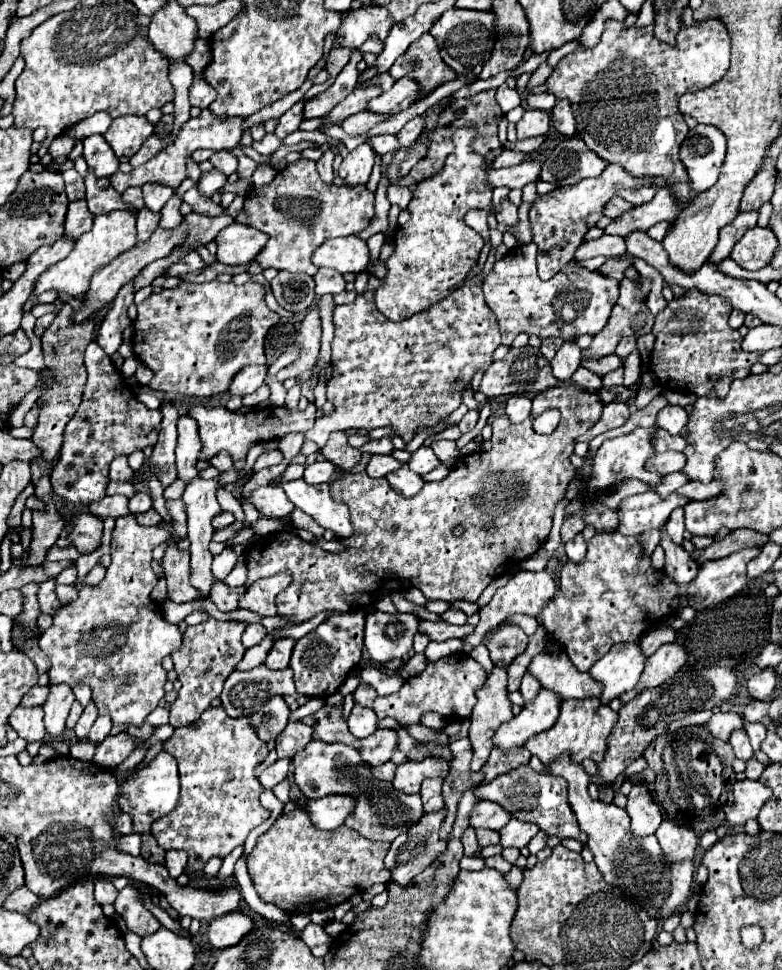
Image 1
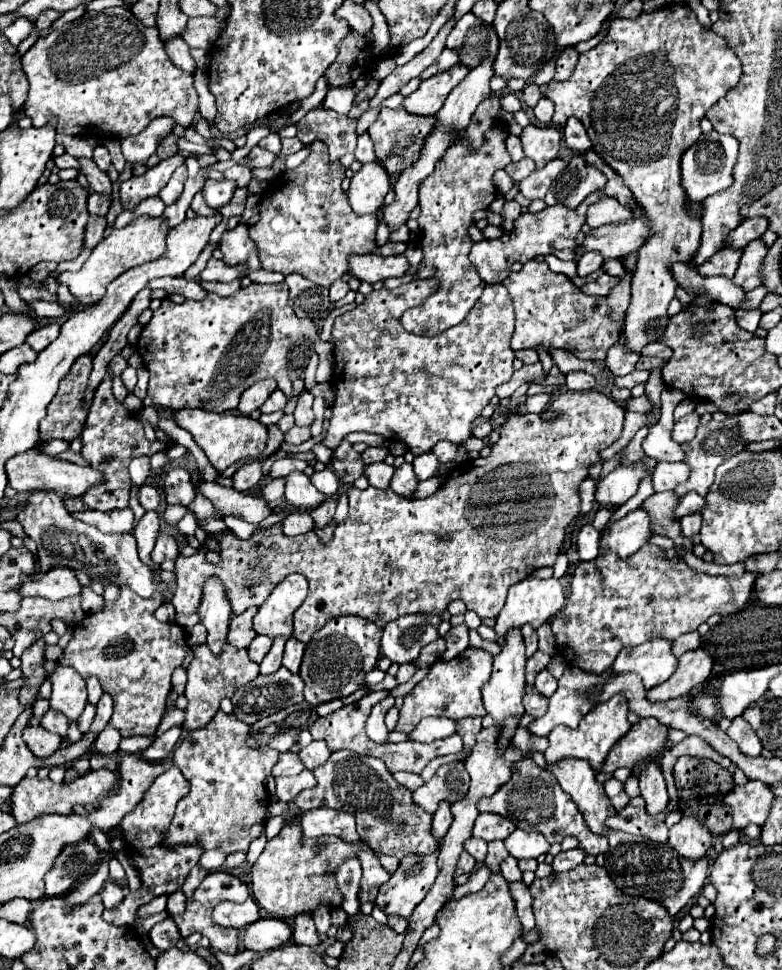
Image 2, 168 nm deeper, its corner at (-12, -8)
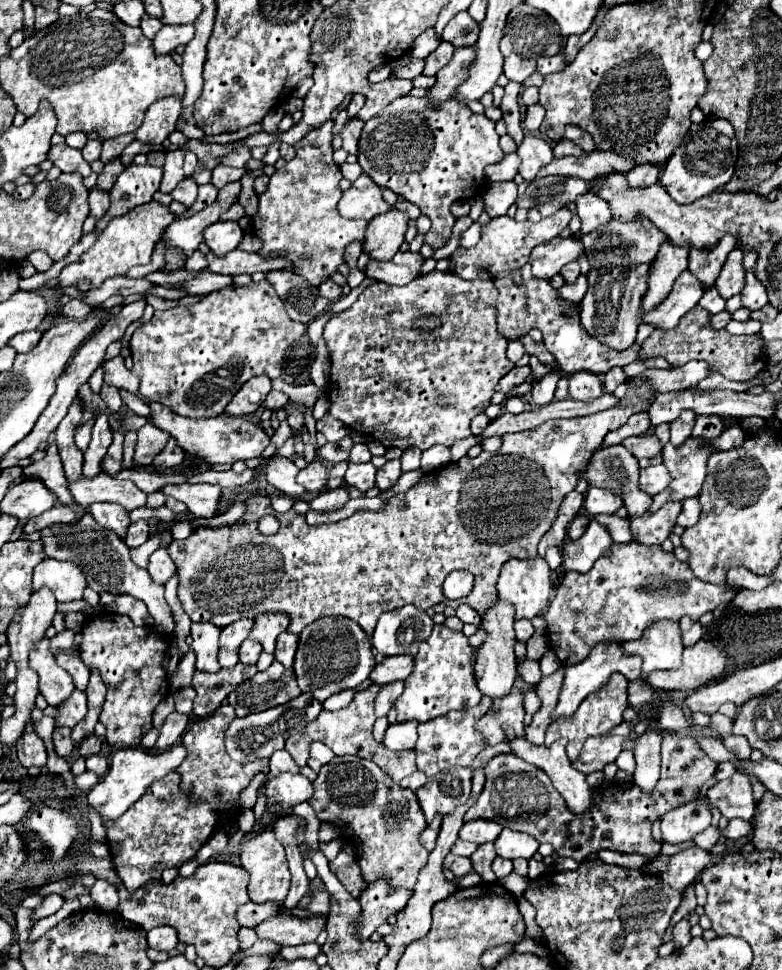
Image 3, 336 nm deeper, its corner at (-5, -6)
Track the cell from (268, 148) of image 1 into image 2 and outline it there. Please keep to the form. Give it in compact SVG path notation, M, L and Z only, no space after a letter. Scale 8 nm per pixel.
M253 146L253 150L249 152L249 168L271 168L271 164L275 162L277 156L273 156L271 152L259 148L259 146Z

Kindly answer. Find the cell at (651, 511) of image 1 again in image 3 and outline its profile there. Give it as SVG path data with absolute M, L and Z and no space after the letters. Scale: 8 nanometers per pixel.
M594 518L590 520L588 530L578 538L578 540L566 540L562 546L562 566L566 570L578 570L578 572L588 572L594 562L608 554L612 550L612 536L606 526L596 522Z

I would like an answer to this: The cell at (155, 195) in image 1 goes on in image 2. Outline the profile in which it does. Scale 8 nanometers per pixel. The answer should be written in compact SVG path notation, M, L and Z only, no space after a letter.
M183 164L181 168L177 168L177 170L175 170L175 174L173 174L173 176L171 176L171 180L167 182L167 186L159 192L161 200L163 200L167 206L169 206L169 204L173 204L173 202L181 196L185 180L187 180L187 168L185 168L185 164Z

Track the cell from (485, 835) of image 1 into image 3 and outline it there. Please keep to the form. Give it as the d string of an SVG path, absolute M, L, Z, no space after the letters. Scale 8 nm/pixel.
M492 842L482 844L482 846L476 850L476 854L470 856L472 868L482 876L484 882L496 882L496 880L498 880L496 874L492 872L492 868L490 868L490 864L492 864L494 858L496 858L496 850L494 850L494 844L492 844Z

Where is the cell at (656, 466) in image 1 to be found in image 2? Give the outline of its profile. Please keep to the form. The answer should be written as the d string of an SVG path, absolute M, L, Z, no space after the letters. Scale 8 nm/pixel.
M659 462L653 472L653 486L655 492L667 492L673 490L677 484L685 482L689 478L689 466L685 462Z

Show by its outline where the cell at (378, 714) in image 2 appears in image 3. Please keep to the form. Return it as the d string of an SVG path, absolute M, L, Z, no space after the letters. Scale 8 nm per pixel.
M392 682L392 684L382 686L382 690L378 692L376 702L374 702L376 718L382 718L388 714L388 710L394 706L394 702L402 694L402 690L404 690L404 682Z

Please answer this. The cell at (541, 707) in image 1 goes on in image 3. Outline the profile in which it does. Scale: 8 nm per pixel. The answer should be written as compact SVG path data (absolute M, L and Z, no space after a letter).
M594 646L592 652L588 654L588 658L576 666L566 666L564 668L564 684L562 684L562 690L560 690L560 698L558 698L558 704L554 708L554 714L552 714L552 722L560 720L560 718L570 718L580 702L592 694L592 692L598 692L614 672L620 672L624 674L628 680L632 678L640 678L640 658L628 658L624 654L620 654L620 648L616 646Z

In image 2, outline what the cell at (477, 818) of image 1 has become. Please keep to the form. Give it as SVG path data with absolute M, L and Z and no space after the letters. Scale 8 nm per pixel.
M479 814L473 826L473 836L485 842L493 842L493 840L505 840L513 830L515 830L515 824L503 816Z

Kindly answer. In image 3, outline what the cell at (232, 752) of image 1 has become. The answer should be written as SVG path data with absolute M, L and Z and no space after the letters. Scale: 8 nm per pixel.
M222 704L208 718L194 722L180 740L180 744L188 750L188 758L184 758L184 762L176 768L176 772L182 778L180 790L188 798L188 804L190 806L208 804L210 810L216 812L222 824L236 824L238 814L242 814L242 806L240 806L242 790L270 762L270 758L260 758L244 764L228 756L228 752L224 750L224 740L226 740L226 730L234 718L236 718L234 708L230 704Z

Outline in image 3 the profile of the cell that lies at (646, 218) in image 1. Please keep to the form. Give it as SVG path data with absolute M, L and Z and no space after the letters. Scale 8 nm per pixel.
M554 238L544 246L536 246L530 254L532 274L538 278L552 278L568 262L578 260L584 254L584 244L580 238Z

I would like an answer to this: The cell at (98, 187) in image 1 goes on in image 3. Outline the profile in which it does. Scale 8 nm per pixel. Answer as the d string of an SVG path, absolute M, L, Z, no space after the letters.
M58 144L50 148L48 158L54 162L54 166L58 166L62 172L78 172L82 174L82 178L88 178L92 174L92 168L88 162L84 162L80 150L70 148L68 144Z

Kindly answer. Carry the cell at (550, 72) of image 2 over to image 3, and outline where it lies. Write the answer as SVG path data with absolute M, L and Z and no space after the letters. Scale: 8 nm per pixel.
M560 54L558 56L540 58L540 62L538 62L538 72L542 76L546 76L550 72L560 72L560 70L564 70L564 58L560 58Z

